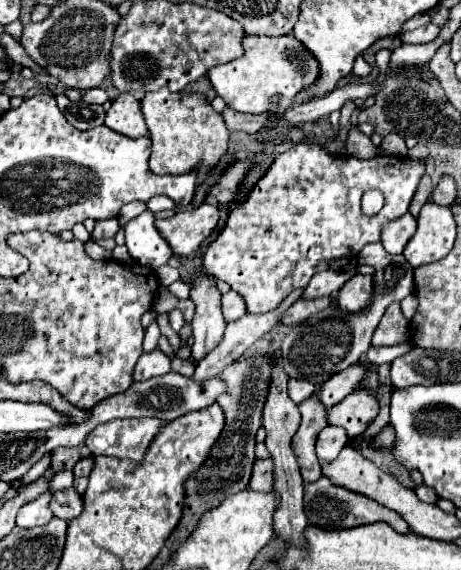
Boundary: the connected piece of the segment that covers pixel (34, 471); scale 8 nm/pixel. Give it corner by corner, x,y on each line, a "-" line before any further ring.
46,452
44,458
40,458
40,460
38,460
38,462
20,478
20,482
26,482
26,484
28,484
28,482
34,482
36,478
40,478
40,476
44,474
46,468
48,468
48,452

